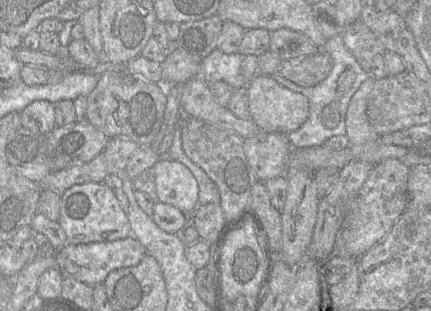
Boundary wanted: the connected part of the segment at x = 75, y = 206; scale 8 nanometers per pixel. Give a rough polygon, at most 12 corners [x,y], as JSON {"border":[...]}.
{"border":[[103,182],[70,187],[58,220],[68,244],[131,236],[113,190]]}

